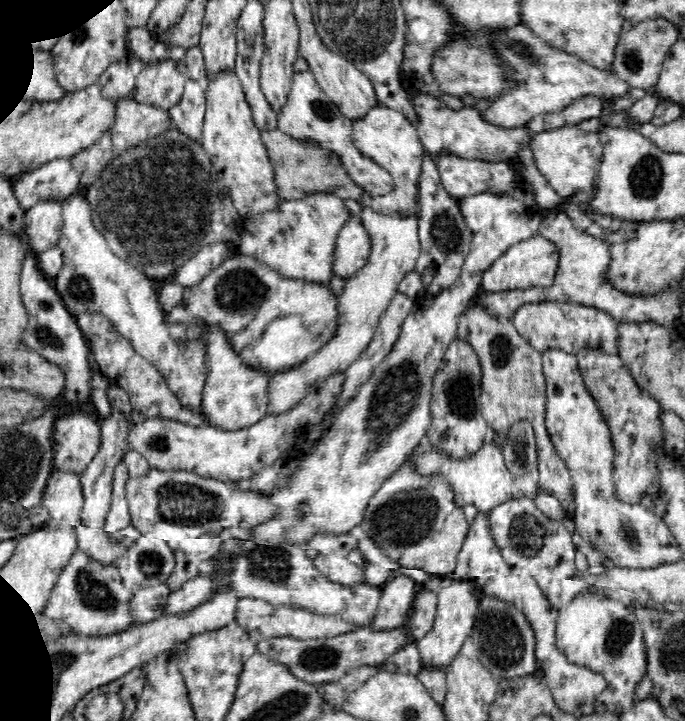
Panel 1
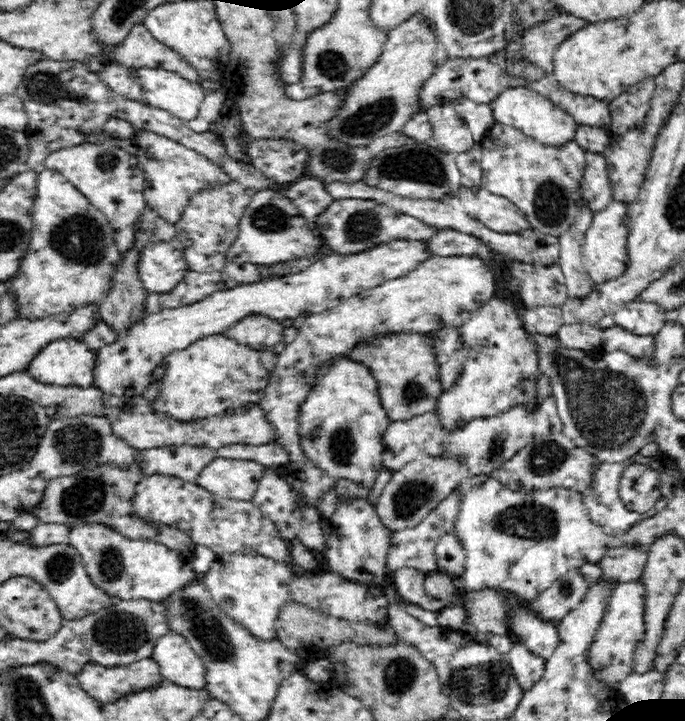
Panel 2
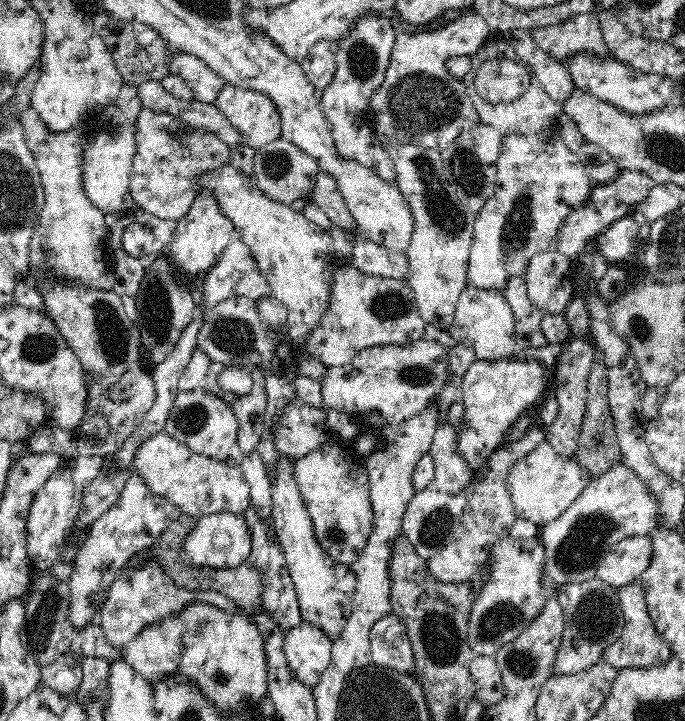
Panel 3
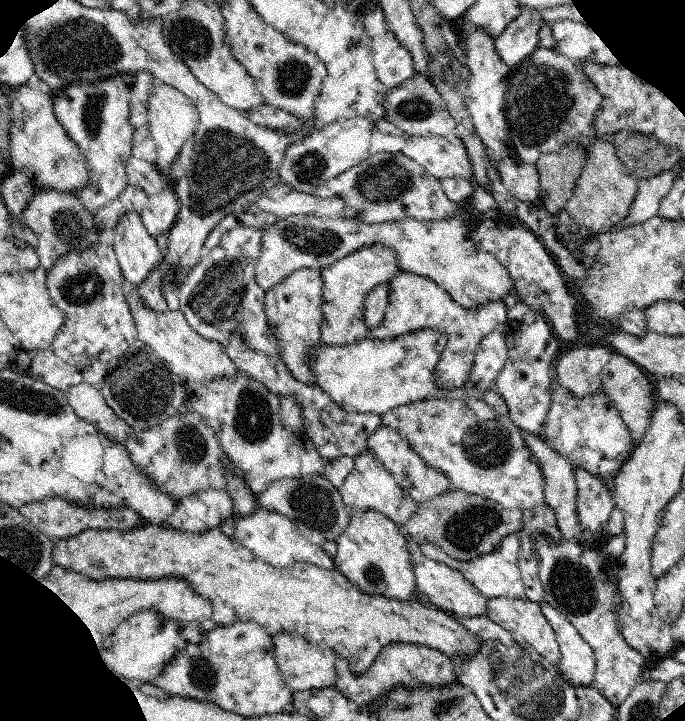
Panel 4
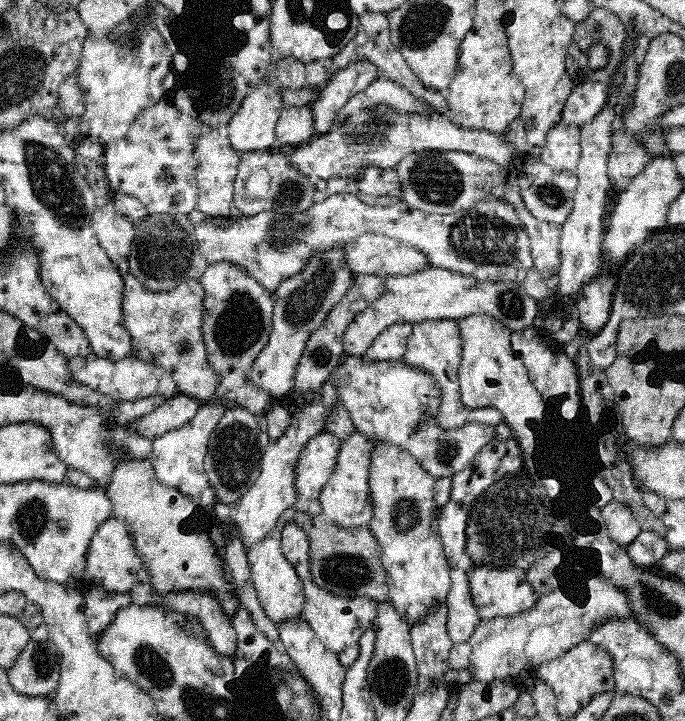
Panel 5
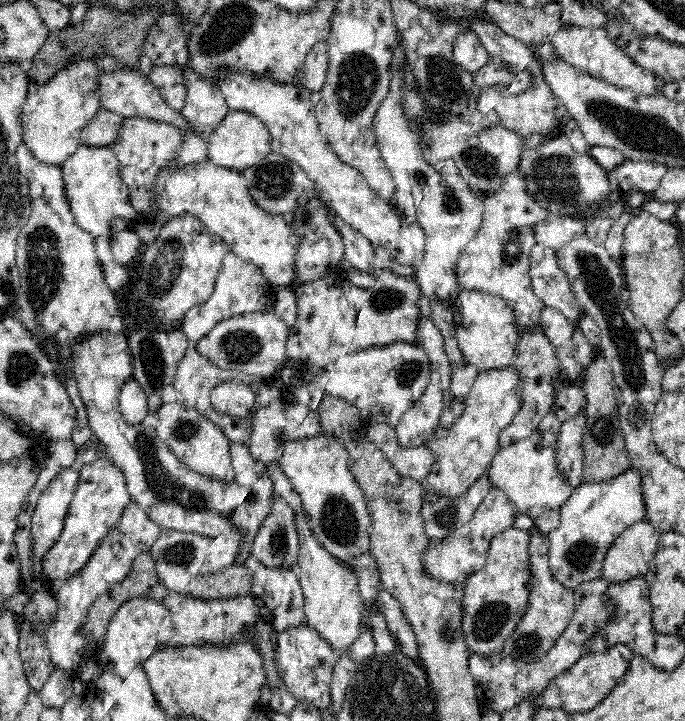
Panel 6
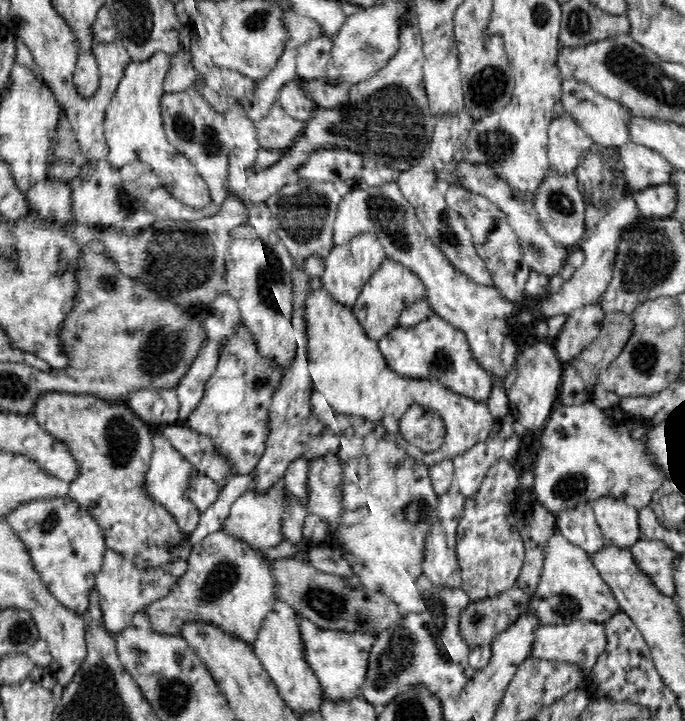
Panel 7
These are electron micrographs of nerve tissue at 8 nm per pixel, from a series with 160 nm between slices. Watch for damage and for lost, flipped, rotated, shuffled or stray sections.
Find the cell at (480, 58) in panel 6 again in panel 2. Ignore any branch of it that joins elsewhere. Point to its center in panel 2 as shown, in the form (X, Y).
(613, 405)

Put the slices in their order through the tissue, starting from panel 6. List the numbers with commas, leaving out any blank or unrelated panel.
6, 3, 2, 7, 4, 5, 1

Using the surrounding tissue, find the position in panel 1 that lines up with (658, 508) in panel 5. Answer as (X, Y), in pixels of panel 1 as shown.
(1, 232)

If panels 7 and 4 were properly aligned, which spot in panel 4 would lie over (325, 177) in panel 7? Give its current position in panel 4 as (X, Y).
(218, 243)

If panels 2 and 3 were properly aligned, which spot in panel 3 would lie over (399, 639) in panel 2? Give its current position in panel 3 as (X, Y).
(610, 331)

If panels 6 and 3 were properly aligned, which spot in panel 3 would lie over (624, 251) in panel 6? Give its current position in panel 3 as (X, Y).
(617, 261)

